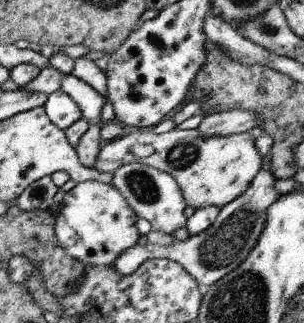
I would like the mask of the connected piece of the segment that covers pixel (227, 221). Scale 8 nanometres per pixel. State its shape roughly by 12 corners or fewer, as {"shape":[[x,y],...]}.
{"shape":[[260,169],[208,229],[167,246],[136,243],[120,275],[144,260],[179,263],[202,290],[238,267],[280,197]]}

